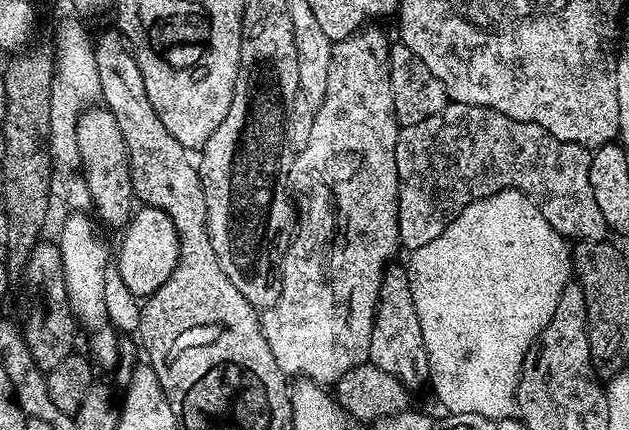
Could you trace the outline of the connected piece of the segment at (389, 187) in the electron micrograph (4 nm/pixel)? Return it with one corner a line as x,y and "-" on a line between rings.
377,25
366,26
356,37
339,39
333,43
325,99
313,115
305,148
292,156
298,162
299,171
309,178
311,189
325,187
325,191
320,193
325,194
330,213
336,218
341,215
337,220
337,235
353,235
353,239
349,239
349,243
353,243
353,251
349,251
346,242
337,241
337,248
341,250
341,279
337,279
337,295
333,295
333,299
337,299
337,307
329,307
329,303
321,303
321,307
317,307
317,303
309,303
309,299
305,299
305,303
301,303
301,299
293,303
289,295
281,295
277,305
268,308
260,316
261,331
281,372
289,377
311,379
322,385
336,384
347,372
369,359
381,280
386,268
396,260
393,258
401,247
397,220
399,177
395,169
399,124
395,117
389,76
391,39
373,26

